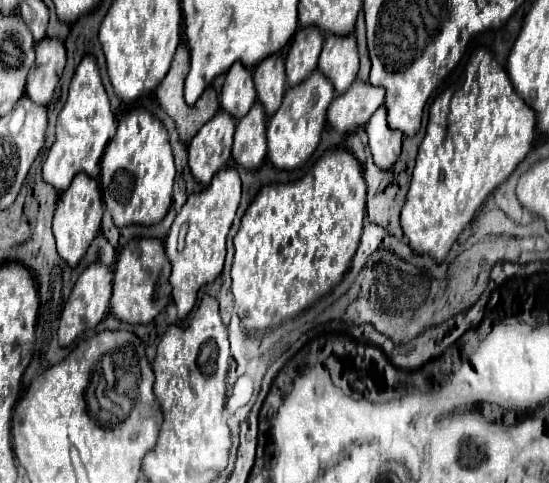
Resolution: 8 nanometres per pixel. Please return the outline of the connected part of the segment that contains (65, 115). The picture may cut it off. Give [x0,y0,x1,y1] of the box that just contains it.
[42,54,116,192]

